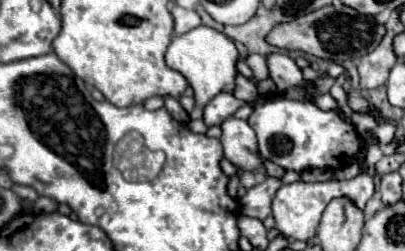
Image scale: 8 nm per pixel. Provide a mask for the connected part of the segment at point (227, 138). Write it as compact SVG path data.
M228 118L222 124L222 138L224 146L224 156L242 172L252 172L252 174L266 174L264 158L258 152L256 144L256 134L252 132L250 124L246 120L238 118Z

